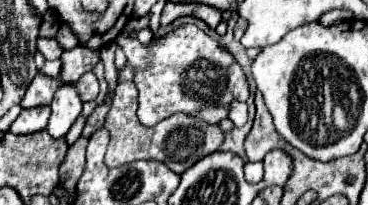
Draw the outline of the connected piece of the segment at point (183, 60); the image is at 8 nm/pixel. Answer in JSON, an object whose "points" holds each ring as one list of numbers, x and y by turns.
{"points":[[178,25,174,31,160,39,152,39,146,45,136,37,126,35,120,35,116,43,124,49,124,55,134,69,134,83,140,93,138,119,146,127,156,125,174,113,186,113,208,125,218,125,228,117,232,101,248,99,248,81,242,67,228,49,196,25]]}

